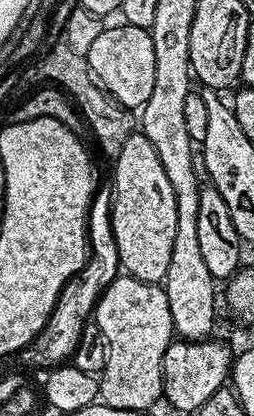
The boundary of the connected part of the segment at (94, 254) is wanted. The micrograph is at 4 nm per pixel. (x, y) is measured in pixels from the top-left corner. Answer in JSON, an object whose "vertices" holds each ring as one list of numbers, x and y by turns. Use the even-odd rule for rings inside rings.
{"vertices":[[99,184,94,190,94,199,90,203,90,216,86,219,88,230,88,256,86,266,74,277,69,277,56,299,54,309,48,315,44,327,34,336,38,343,48,349,48,355,54,359,54,366,69,362,77,351,81,333,92,314,98,307,102,292,119,276,118,248,112,231,110,210,114,200,114,191,109,184]]}

